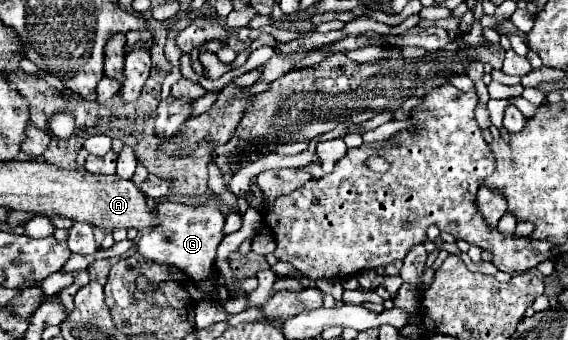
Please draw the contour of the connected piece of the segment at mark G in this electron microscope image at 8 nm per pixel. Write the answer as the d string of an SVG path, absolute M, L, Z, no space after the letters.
M160 200L156 204L156 214L160 220L160 226L142 232L138 238L136 250L148 260L154 260L158 264L170 264L190 276L206 294L210 294L216 286L216 248L222 242L224 234L224 216L218 212L214 200L208 200L204 206L186 206L170 200Z

